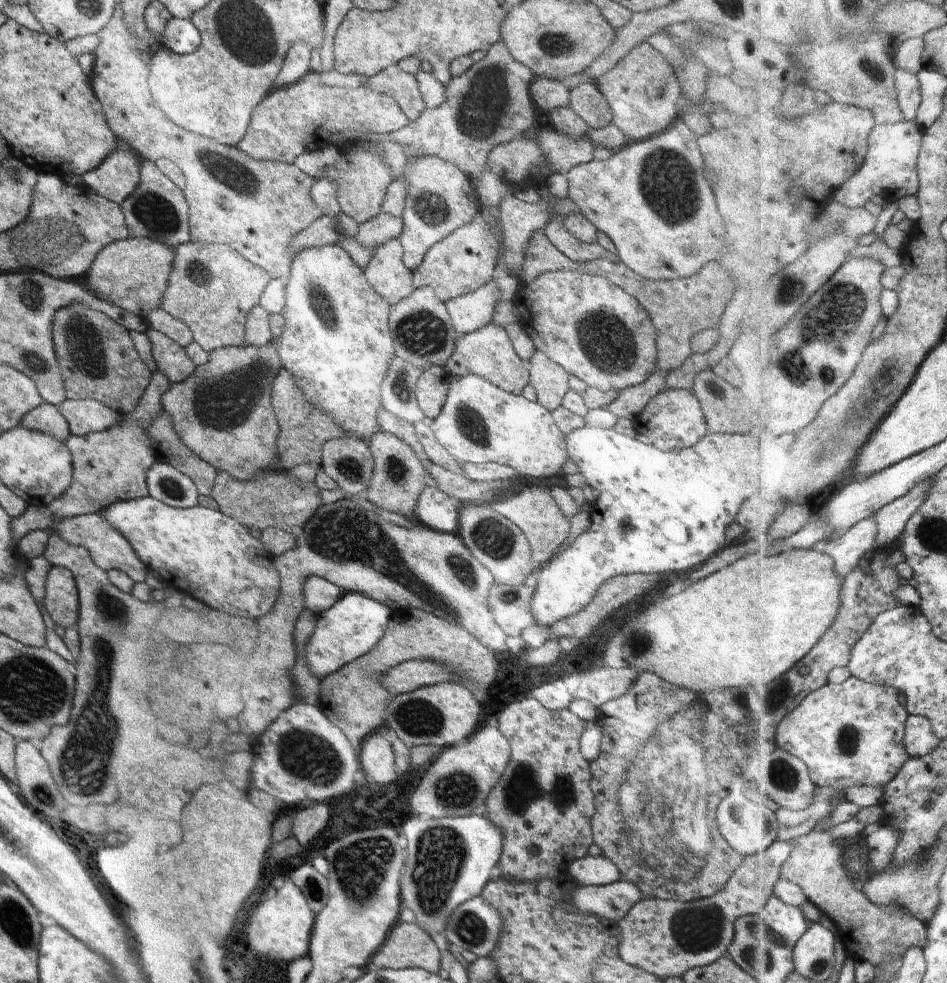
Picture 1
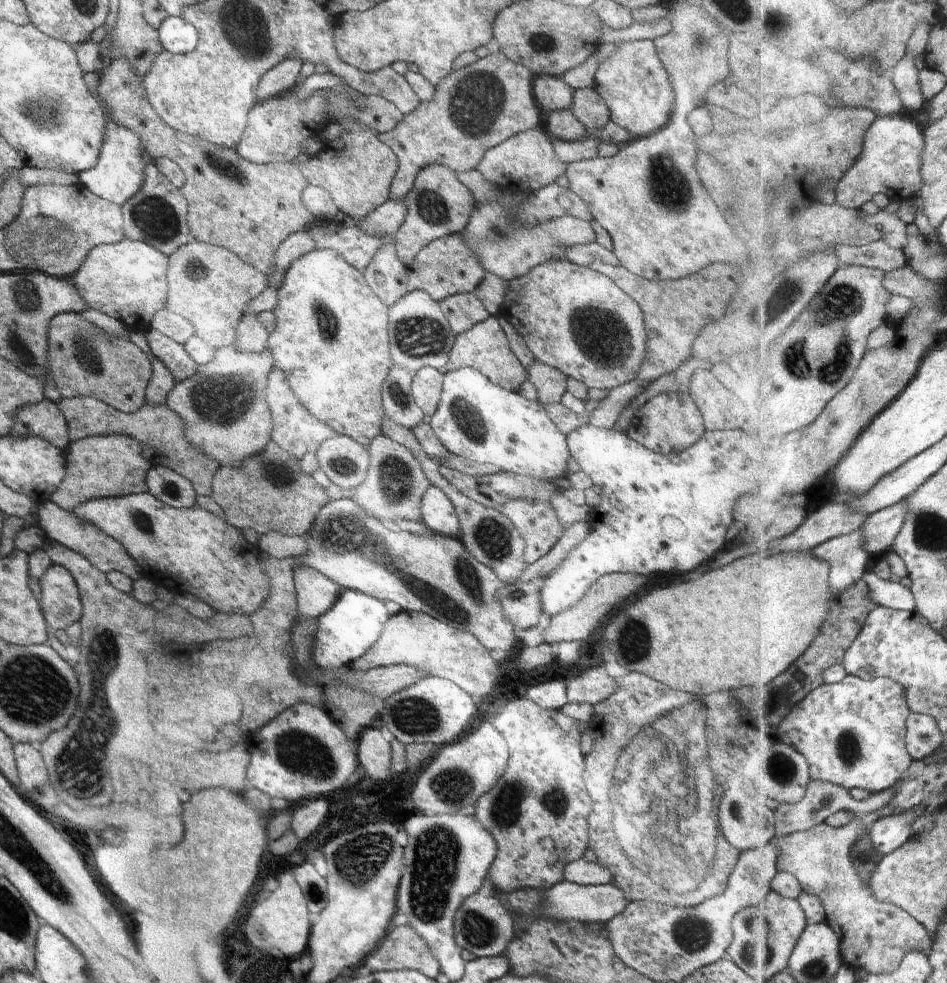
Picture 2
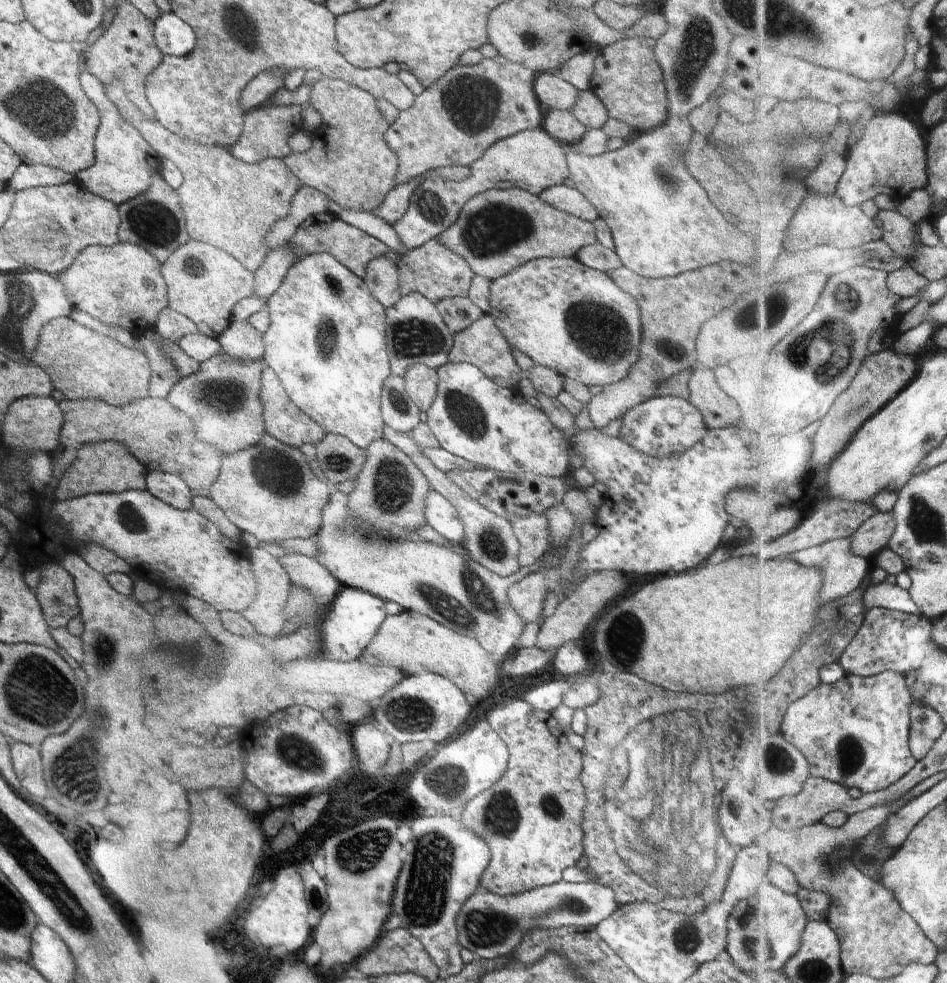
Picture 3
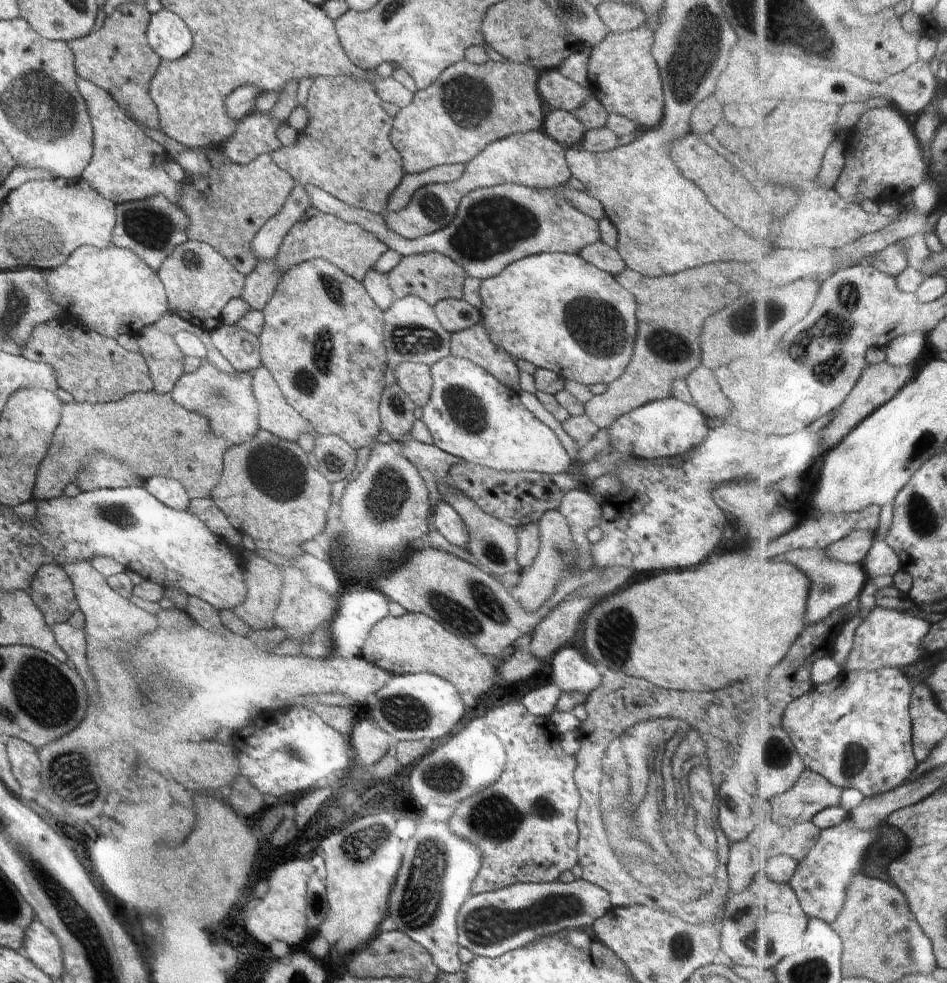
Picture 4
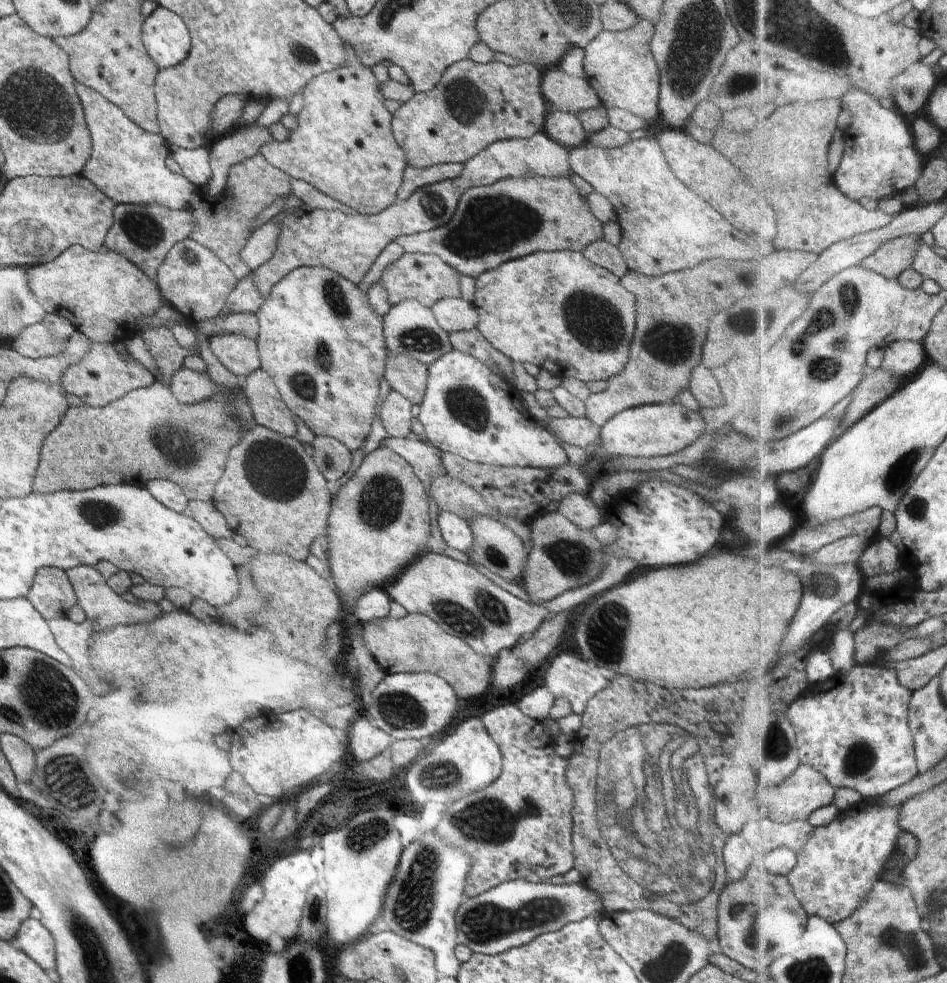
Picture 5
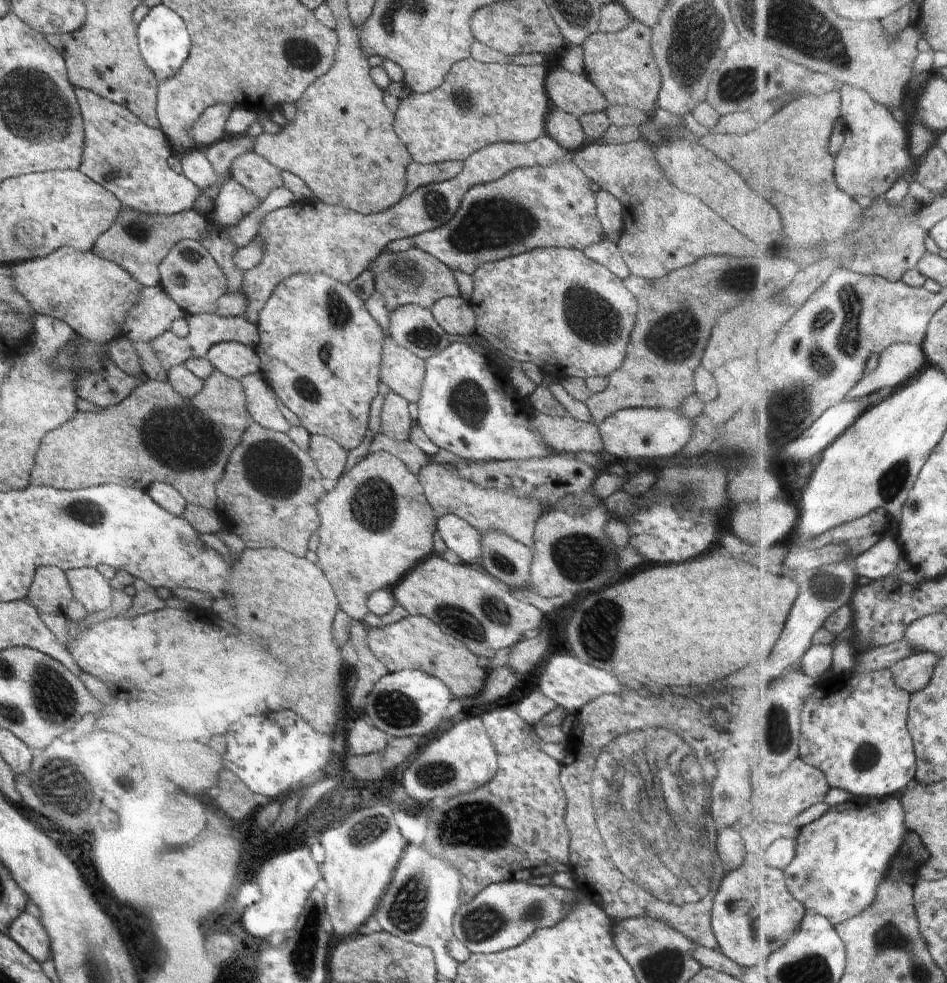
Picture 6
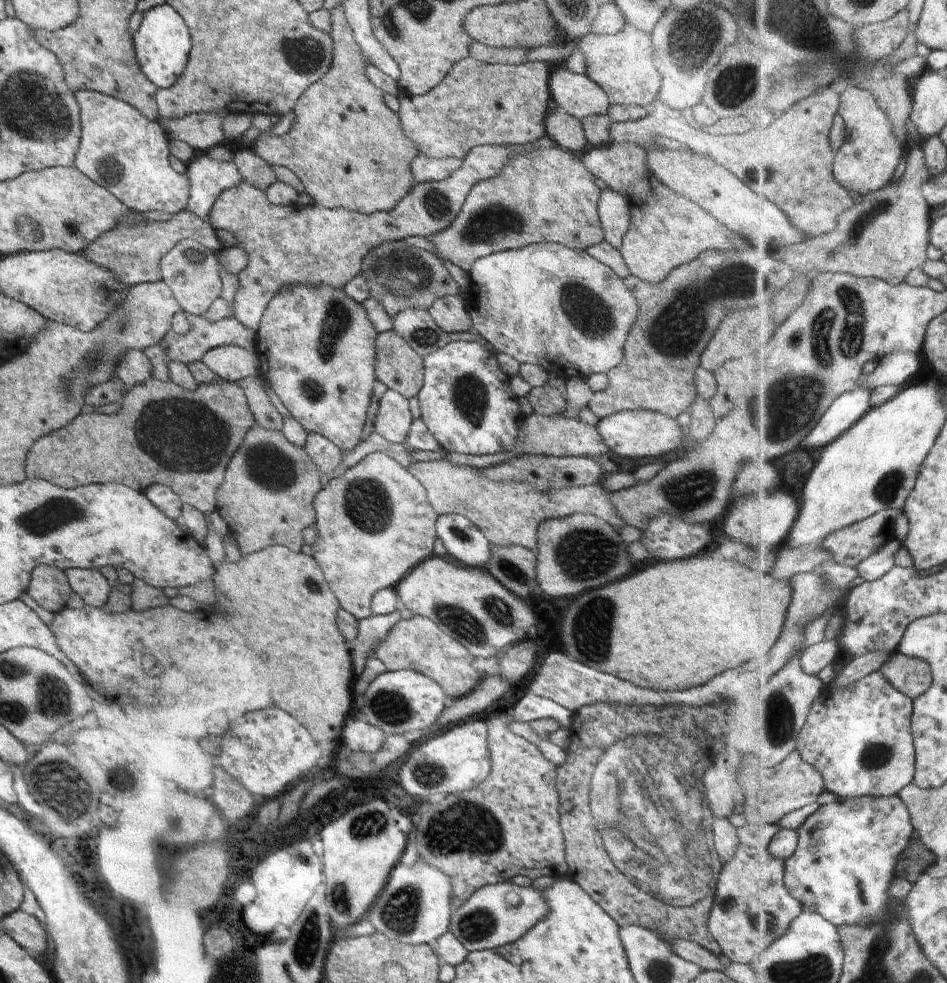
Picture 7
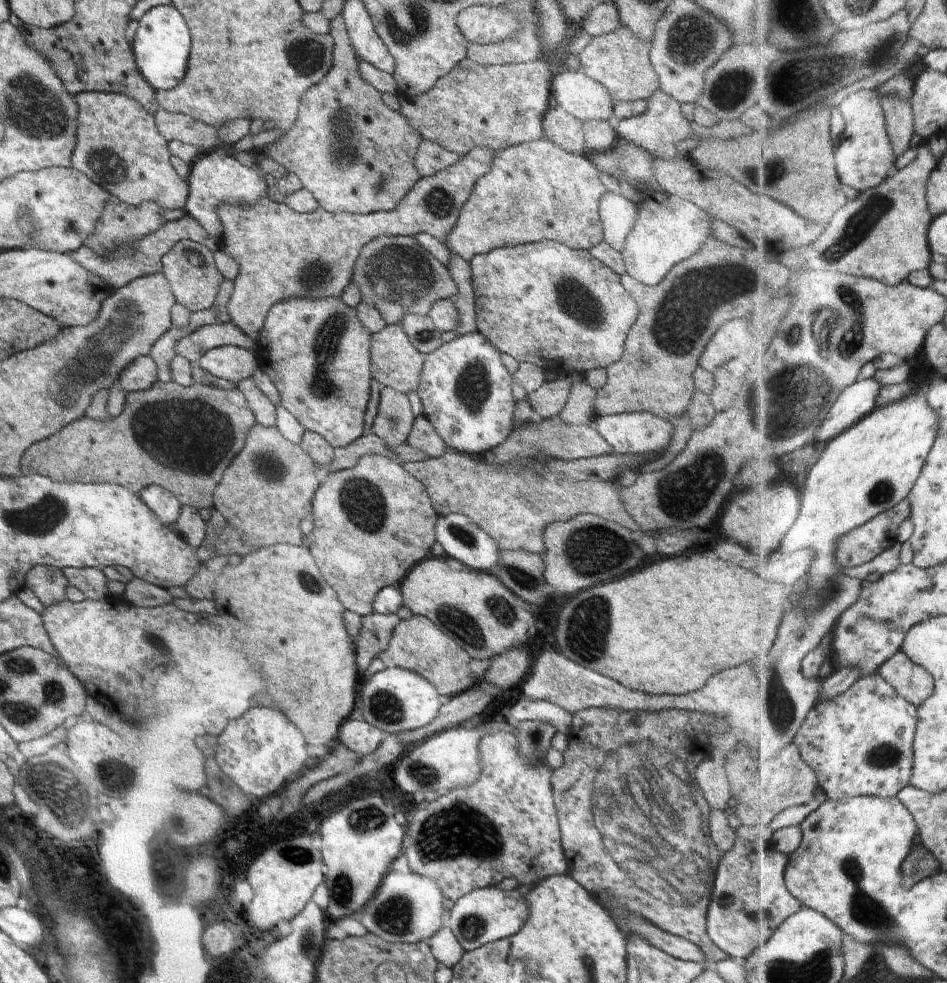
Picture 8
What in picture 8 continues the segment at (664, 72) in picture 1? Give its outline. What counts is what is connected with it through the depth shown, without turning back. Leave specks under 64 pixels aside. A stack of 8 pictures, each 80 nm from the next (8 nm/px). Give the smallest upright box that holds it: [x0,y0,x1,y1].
[577,26,660,104]

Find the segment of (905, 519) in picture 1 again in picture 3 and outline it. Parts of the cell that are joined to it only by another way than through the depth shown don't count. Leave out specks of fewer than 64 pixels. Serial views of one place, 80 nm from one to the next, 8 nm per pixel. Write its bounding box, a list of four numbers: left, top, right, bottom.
[852,510,898,560]

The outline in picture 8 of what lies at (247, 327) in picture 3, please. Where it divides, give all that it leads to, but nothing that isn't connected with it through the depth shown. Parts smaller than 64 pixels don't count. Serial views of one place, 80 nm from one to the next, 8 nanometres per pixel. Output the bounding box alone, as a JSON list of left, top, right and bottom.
[196,345,259,384]

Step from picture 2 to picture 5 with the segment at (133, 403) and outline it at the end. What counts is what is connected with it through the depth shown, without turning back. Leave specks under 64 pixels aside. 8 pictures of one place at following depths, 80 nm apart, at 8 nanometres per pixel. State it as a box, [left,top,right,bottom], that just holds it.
[11,325,156,407]

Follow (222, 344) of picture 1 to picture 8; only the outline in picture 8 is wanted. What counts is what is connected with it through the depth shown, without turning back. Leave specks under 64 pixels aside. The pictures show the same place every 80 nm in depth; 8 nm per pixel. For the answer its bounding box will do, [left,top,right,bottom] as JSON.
[162,239,224,313]

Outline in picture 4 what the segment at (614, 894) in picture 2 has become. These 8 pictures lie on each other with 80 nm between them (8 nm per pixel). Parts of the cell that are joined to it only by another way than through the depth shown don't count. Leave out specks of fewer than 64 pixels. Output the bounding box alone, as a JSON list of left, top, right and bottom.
[457,879,611,958]

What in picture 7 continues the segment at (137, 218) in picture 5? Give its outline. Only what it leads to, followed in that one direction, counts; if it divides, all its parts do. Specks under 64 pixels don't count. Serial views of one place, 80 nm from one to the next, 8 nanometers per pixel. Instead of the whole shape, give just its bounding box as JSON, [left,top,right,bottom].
[80,210,224,286]

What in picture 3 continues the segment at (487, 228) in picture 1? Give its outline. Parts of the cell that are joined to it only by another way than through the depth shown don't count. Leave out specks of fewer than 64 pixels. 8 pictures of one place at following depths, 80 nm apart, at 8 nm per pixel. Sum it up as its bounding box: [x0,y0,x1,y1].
[397,241,476,303]

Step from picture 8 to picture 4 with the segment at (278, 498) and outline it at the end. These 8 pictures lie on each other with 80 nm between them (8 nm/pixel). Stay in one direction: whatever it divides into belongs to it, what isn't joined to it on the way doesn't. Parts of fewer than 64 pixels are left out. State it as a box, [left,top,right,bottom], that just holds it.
[210,429,334,557]

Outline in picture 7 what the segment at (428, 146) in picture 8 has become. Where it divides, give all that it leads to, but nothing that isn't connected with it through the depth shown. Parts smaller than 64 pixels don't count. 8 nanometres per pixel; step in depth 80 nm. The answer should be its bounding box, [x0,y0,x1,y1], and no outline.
[412,152,462,183]

